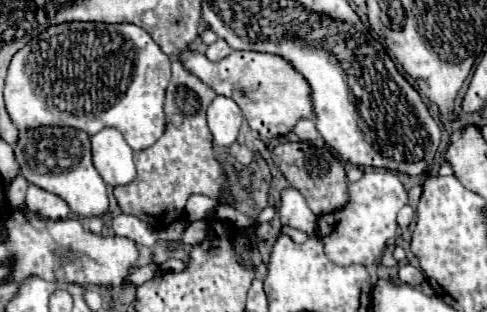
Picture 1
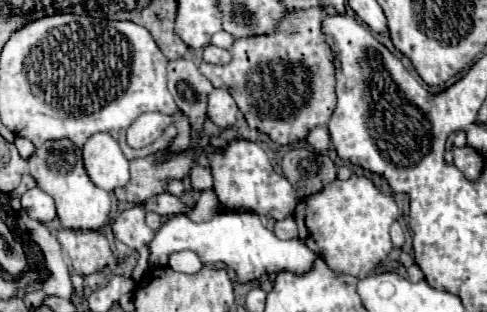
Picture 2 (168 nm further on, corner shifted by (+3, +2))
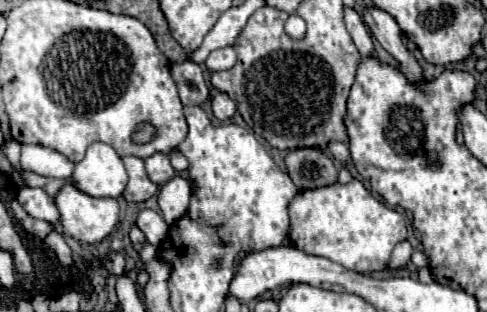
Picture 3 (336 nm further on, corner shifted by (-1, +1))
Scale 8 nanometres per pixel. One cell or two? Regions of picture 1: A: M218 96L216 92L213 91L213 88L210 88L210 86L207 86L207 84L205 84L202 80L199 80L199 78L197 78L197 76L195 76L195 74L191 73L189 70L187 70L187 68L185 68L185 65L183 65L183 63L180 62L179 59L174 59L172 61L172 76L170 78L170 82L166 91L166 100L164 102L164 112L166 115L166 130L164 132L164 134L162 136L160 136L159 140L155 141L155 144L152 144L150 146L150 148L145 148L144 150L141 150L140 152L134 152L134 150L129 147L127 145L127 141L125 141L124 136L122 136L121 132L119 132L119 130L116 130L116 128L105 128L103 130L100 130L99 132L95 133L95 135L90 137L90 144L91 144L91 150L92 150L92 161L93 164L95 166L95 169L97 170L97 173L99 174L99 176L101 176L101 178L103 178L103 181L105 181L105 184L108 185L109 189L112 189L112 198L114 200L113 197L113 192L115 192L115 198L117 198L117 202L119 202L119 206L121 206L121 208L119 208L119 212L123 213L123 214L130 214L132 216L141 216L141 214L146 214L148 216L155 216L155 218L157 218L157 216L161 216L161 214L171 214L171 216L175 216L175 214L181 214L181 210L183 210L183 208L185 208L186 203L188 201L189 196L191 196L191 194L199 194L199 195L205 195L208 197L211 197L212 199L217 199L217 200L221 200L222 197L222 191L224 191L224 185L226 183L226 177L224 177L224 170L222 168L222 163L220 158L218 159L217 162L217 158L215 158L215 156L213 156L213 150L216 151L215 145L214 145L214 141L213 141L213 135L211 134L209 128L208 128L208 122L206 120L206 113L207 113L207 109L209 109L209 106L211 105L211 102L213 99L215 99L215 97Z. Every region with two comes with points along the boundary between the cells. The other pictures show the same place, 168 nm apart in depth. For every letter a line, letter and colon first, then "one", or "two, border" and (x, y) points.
A: two, border (134, 152), (132, 157), (135, 166), (135, 177), (129, 183), (115, 186), (112, 189)

